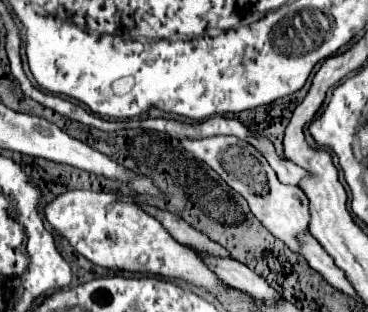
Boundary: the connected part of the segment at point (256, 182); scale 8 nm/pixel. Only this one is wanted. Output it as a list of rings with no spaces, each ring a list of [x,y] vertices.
[[[214,135],[204,139],[182,139],[182,147],[196,159],[212,167],[234,191],[238,191],[250,205],[254,217],[280,241],[284,241],[294,253],[298,253],[298,235],[308,229],[308,199],[296,185],[284,185],[278,181],[274,169],[250,143],[234,135]]]

